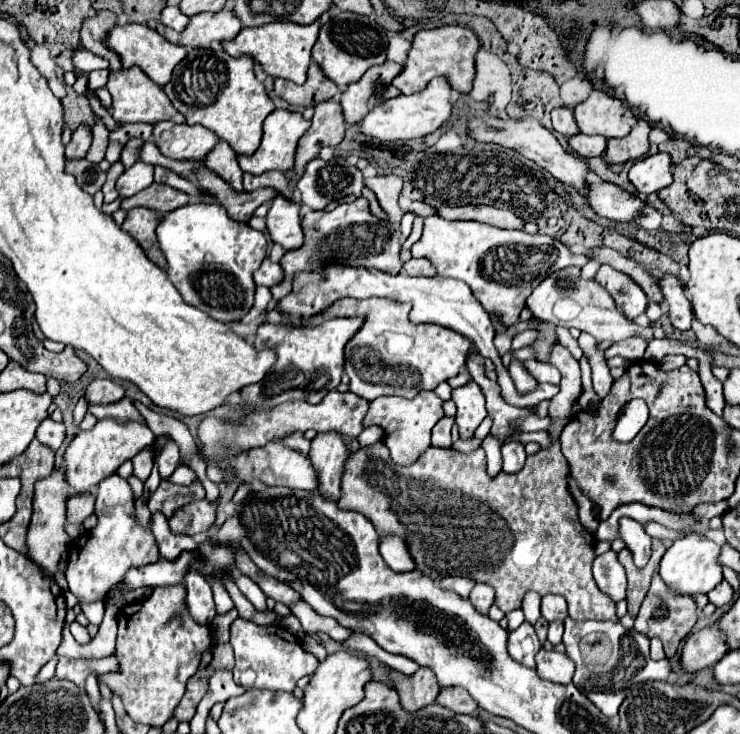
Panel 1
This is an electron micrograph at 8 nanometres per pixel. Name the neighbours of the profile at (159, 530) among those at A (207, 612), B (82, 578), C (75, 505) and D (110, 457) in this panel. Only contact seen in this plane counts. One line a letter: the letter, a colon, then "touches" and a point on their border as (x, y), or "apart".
A: touches (197, 571)
B: touches (156, 542)
C: apart
D: apart

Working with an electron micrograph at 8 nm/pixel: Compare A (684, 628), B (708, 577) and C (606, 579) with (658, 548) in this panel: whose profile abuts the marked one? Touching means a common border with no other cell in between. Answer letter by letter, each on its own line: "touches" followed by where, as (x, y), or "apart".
A: touches (645, 594)
B: touches (660, 560)
C: touches (625, 573)

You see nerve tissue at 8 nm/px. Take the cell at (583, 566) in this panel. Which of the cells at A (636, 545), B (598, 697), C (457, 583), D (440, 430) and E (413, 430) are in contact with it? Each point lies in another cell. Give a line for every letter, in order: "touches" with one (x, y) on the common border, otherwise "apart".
A: apart
B: touches (592, 619)
C: touches (458, 576)
D: touches (440, 447)
E: touches (400, 464)

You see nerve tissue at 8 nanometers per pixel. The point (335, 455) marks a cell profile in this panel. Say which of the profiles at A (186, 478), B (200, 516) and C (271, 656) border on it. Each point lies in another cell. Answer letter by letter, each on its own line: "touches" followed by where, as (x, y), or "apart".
A: apart
B: apart
C: apart

